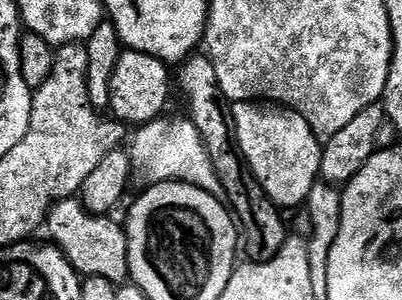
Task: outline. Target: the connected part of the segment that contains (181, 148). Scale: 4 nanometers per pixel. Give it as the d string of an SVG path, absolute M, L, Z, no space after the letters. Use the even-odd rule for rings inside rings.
M158 119L140 126L137 133L132 134L131 144L127 152L133 160L133 171L136 180L142 181L142 186L160 185L163 181L182 181L185 185L194 185L215 199L225 201L225 192L215 175L215 167L211 167L211 159L207 155L207 147L203 147L203 139L192 121L165 121ZM133 141L133 146L132 145Z

